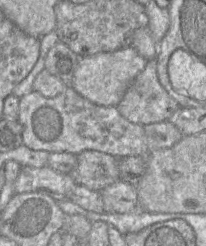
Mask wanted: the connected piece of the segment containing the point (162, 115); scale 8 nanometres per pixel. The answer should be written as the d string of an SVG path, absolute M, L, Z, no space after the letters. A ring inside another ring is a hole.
M147 60L145 68L141 71L125 91L123 98L116 106L119 113L128 121L149 125L168 121L173 113L180 107L168 92L164 89L157 76L157 60Z

